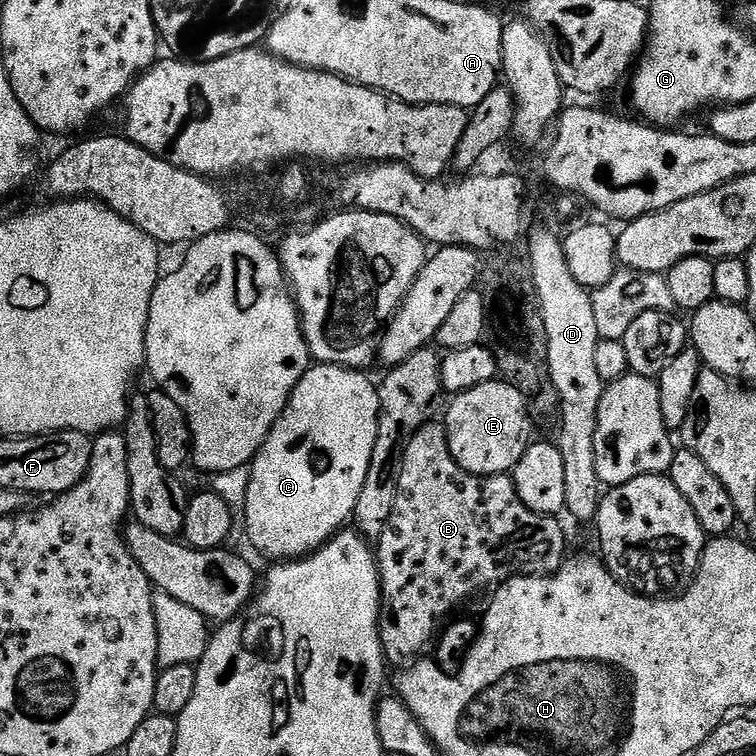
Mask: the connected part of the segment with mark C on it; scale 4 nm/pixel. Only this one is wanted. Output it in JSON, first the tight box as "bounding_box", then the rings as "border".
{"bounding_box":[242,363,380,562],"border":[[[313,363],[308,369],[308,373],[301,378],[298,386],[290,394],[286,410],[274,422],[266,442],[260,447],[260,453],[250,465],[252,477],[250,478],[250,490],[246,494],[246,502],[242,509],[244,515],[244,528],[248,531],[248,540],[264,556],[269,556],[269,561],[283,562],[294,560],[301,556],[306,556],[310,552],[327,544],[337,532],[345,527],[344,524],[353,519],[358,494],[362,494],[362,486],[366,486],[366,474],[370,470],[370,458],[374,454],[374,442],[378,438],[378,422],[380,421],[380,394],[377,385],[372,384],[367,371],[358,368],[343,368],[333,364]]]}

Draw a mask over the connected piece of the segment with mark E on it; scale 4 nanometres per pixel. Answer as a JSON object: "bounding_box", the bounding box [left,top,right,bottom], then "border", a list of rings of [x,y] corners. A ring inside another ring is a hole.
{"bounding_box":[442,378,534,476],"border":[[[500,378],[455,393],[451,400],[452,405],[442,417],[442,423],[454,462],[458,462],[458,466],[462,466],[462,470],[472,476],[502,476],[511,473],[534,440],[530,400]]]}

